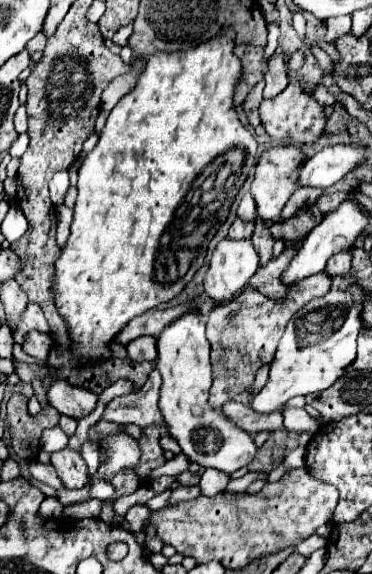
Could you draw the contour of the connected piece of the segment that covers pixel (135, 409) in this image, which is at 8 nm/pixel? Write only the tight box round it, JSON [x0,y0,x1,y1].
[102,369,164,427]

